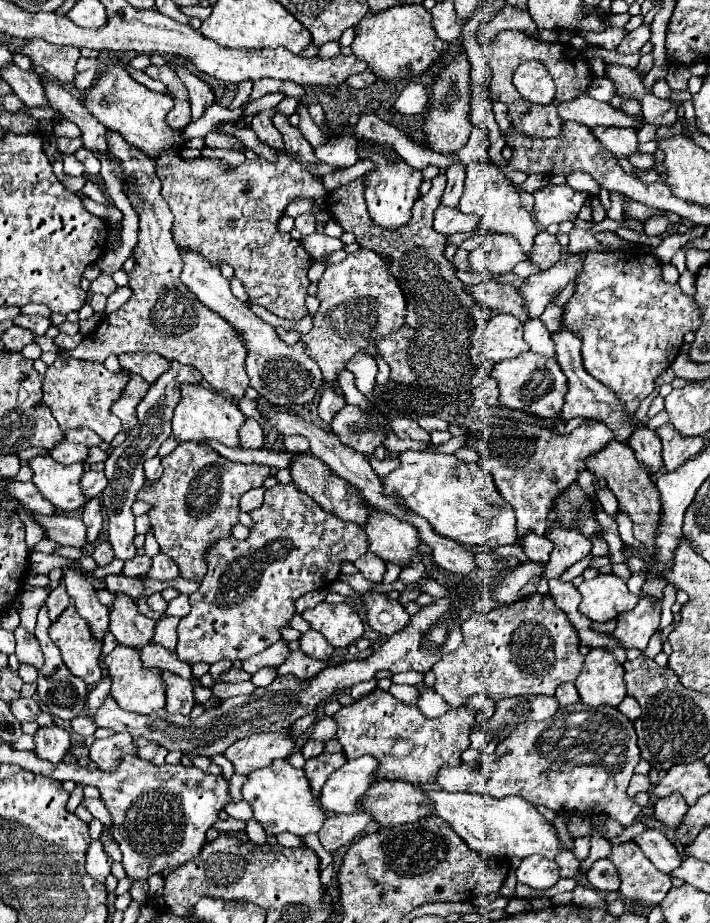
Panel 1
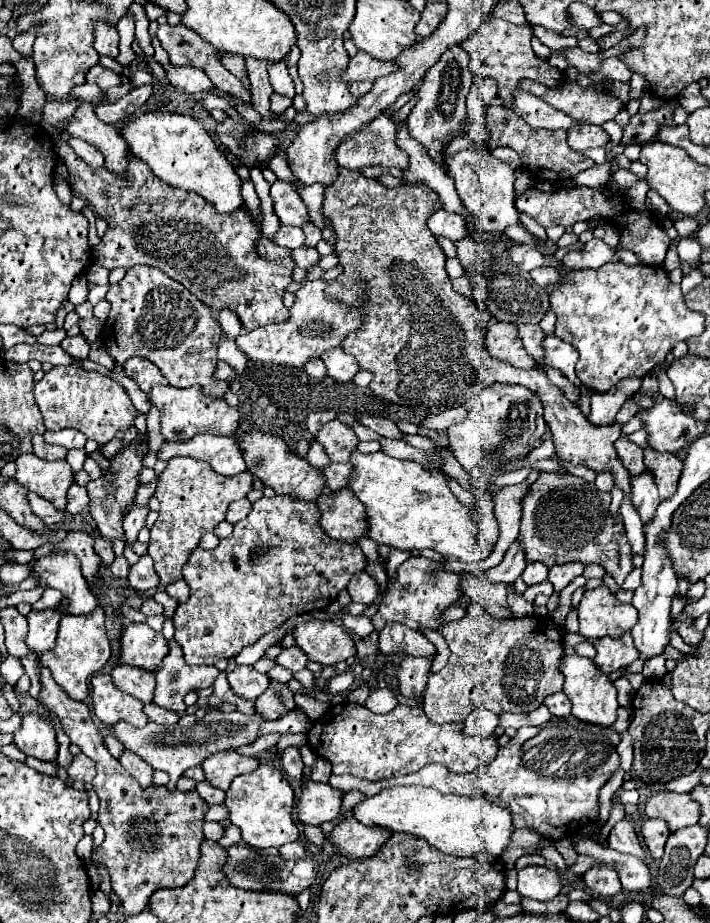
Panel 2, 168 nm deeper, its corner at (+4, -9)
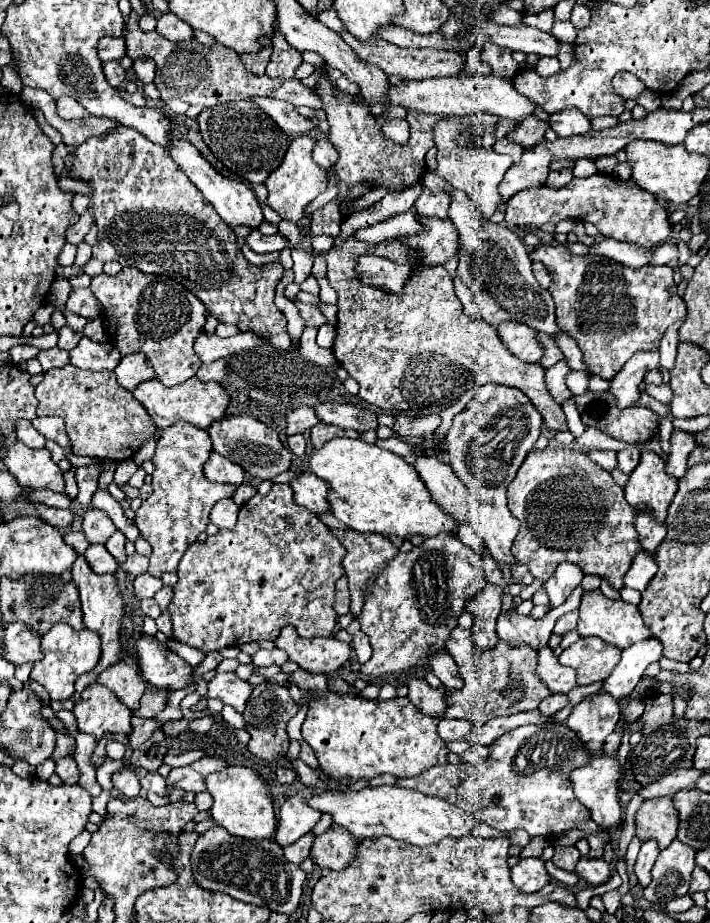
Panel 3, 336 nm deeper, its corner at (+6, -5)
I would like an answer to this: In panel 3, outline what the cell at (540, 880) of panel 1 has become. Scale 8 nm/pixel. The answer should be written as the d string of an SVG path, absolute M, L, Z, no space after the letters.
M520 858L512 868L512 882L520 892L532 894L550 884L550 876L538 858Z

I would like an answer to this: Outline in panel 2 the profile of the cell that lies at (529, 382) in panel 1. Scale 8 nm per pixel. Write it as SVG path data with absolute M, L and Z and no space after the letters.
M492 384L478 392L478 396L470 398L464 406L468 410L468 416L464 422L454 424L448 430L448 446L460 466L470 474L470 482L474 486L472 496L494 496L494 486L490 480L496 474L502 474L502 466L526 458L540 444L540 438L546 430L542 402L538 394L530 392L524 386Z

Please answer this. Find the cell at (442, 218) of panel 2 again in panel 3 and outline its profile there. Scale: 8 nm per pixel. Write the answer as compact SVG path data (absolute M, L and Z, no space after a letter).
M424 190L420 194L420 198L416 200L414 208L416 208L416 214L418 216L424 216L424 218L448 218L448 204L450 204L450 198L442 192L442 194L430 194L428 190Z

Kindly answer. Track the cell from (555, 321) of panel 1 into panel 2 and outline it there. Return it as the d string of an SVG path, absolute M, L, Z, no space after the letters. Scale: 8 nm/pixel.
M546 336L544 338L544 350L546 350L546 358L544 364L548 368L556 368L562 372L562 376L566 376L574 386L580 386L580 380L574 372L576 360L578 360L578 352L568 346L566 342L562 342L556 336Z

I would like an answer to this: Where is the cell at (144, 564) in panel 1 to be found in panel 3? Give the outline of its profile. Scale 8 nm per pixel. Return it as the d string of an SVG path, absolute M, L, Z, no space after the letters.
M94 544L94 546L90 546L86 552L84 552L84 556L88 558L88 562L92 564L92 568L96 570L96 572L100 572L100 574L114 574L114 572L118 572L118 562L114 560L114 556L110 556L110 552L104 548L104 546L98 546L98 544Z

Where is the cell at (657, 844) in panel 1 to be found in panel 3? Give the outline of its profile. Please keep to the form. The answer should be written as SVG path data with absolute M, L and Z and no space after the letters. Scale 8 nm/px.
M598 754L592 758L592 764L572 772L576 798L590 808L594 822L608 830L620 830L622 822L622 808L618 804L618 778L620 766L616 762L616 754Z

